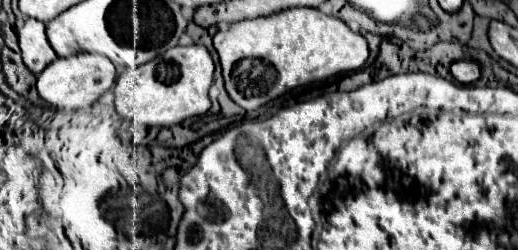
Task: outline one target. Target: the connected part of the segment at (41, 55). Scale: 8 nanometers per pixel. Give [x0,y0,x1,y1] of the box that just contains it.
[17,18,57,76]

